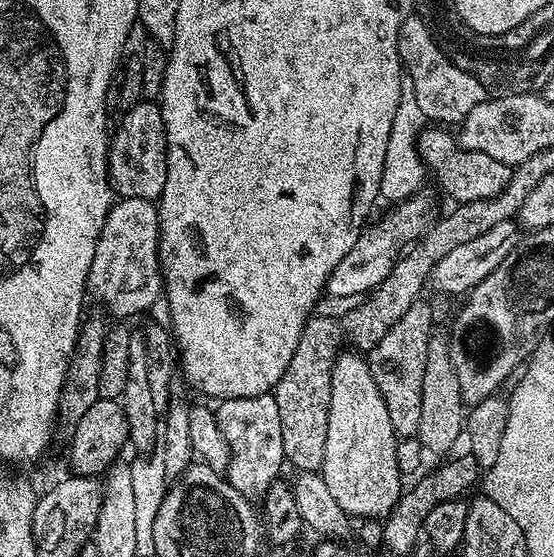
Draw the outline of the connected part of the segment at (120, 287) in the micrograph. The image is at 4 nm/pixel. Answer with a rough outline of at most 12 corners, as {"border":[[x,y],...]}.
{"border":[[111,206],[89,298],[118,321],[159,302],[158,209]]}

